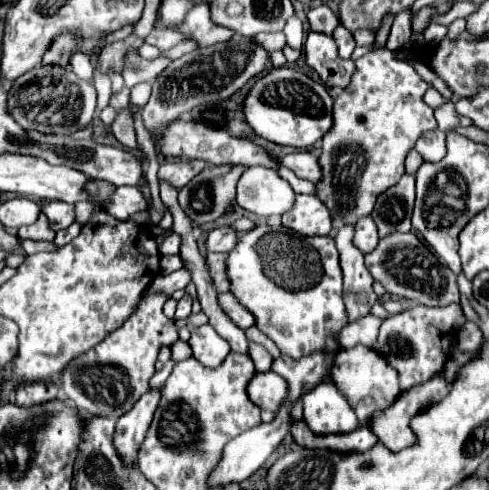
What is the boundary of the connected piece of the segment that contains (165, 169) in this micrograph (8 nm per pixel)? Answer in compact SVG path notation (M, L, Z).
M195 159L193 163L183 163L183 161L169 161L163 163L159 169L159 181L167 181L175 189L183 189L201 169L205 167L205 161Z

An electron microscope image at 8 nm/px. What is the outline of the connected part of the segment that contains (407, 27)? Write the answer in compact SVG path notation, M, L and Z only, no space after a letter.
M407 7L405 11L397 13L395 23L393 23L393 27L391 27L391 33L389 33L389 39L387 39L385 47L391 49L391 51L395 51L397 47L401 47L403 43L409 41L411 33L413 33L413 31L411 31L411 7Z

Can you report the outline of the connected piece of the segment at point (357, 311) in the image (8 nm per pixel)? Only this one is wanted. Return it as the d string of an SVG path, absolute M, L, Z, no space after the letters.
M343 225L335 233L335 245L341 255L341 269L345 281L343 299L349 313L349 321L363 317L377 301L377 295L371 289L373 277L363 265L363 253L353 245L353 235L355 235L355 225Z

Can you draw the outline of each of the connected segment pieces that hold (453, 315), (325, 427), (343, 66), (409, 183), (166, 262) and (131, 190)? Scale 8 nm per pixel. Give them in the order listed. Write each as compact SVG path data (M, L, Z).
M451 303L447 307L415 305L383 319L377 351L385 355L385 359L399 371L399 385L403 391L421 385L443 371L443 365L449 357L449 345L445 341L445 335L455 335L453 329L461 329L465 321L467 319L457 303Z
M325 379L313 391L309 391L303 403L307 403L303 417L307 425L311 425L311 431L319 435L351 433L359 427L357 415L347 397L339 393L331 379Z
M315 31L305 41L305 61L327 87L347 87L355 73L355 61L341 59L335 41Z
M405 173L401 181L379 195L373 219L379 229L379 237L391 231L411 231L411 217L415 203L415 175Z
M175 255L175 257L161 257L159 263L161 263L161 275L169 275L169 273L173 273L173 271L183 267L179 255Z
M117 187L105 201L105 211L121 221L141 209L147 209L147 201L137 187Z

